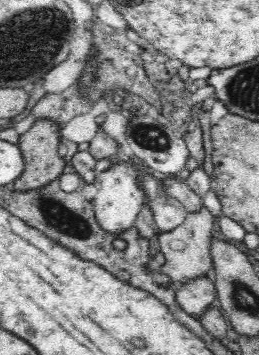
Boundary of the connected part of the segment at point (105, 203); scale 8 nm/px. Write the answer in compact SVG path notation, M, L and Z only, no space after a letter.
M129 163L112 164L109 170L96 176L93 184L98 191L96 191L96 197L91 203L96 221L101 226L102 231L118 236L120 233L124 233L126 229L135 227L134 221L136 221L138 214L142 211L142 207L146 205L146 196L140 190L138 182L137 173Z

